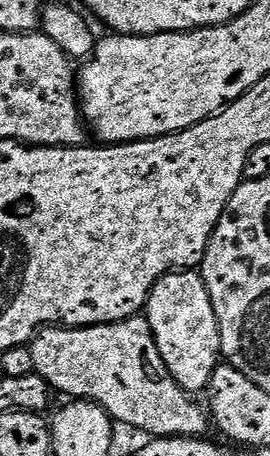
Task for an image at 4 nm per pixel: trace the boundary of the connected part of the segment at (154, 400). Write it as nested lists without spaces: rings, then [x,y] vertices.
[[[146,318],[123,319],[119,323],[98,323],[96,327],[64,327],[51,325],[39,332],[30,344],[33,353],[35,374],[39,375],[47,386],[59,391],[63,397],[75,401],[96,403],[106,409],[116,424],[124,423],[127,427],[136,427],[139,431],[148,431],[151,437],[203,437],[209,431],[209,415],[194,403],[188,392],[182,391],[173,381],[161,353],[157,353],[157,341],[149,329]]]

